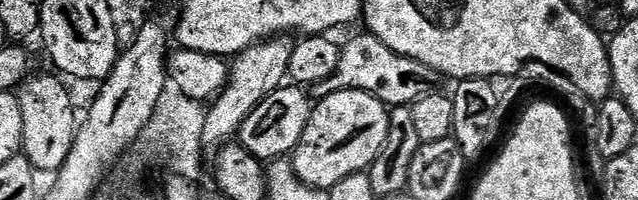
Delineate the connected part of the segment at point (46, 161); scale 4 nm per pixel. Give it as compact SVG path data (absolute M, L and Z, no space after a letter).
M31 74L16 89L16 95L24 114L22 152L26 161L34 167L35 173L38 174L42 172L54 174L64 166L72 150L76 131L74 100L70 97L69 90L61 84L63 81L57 75L54 76Z

